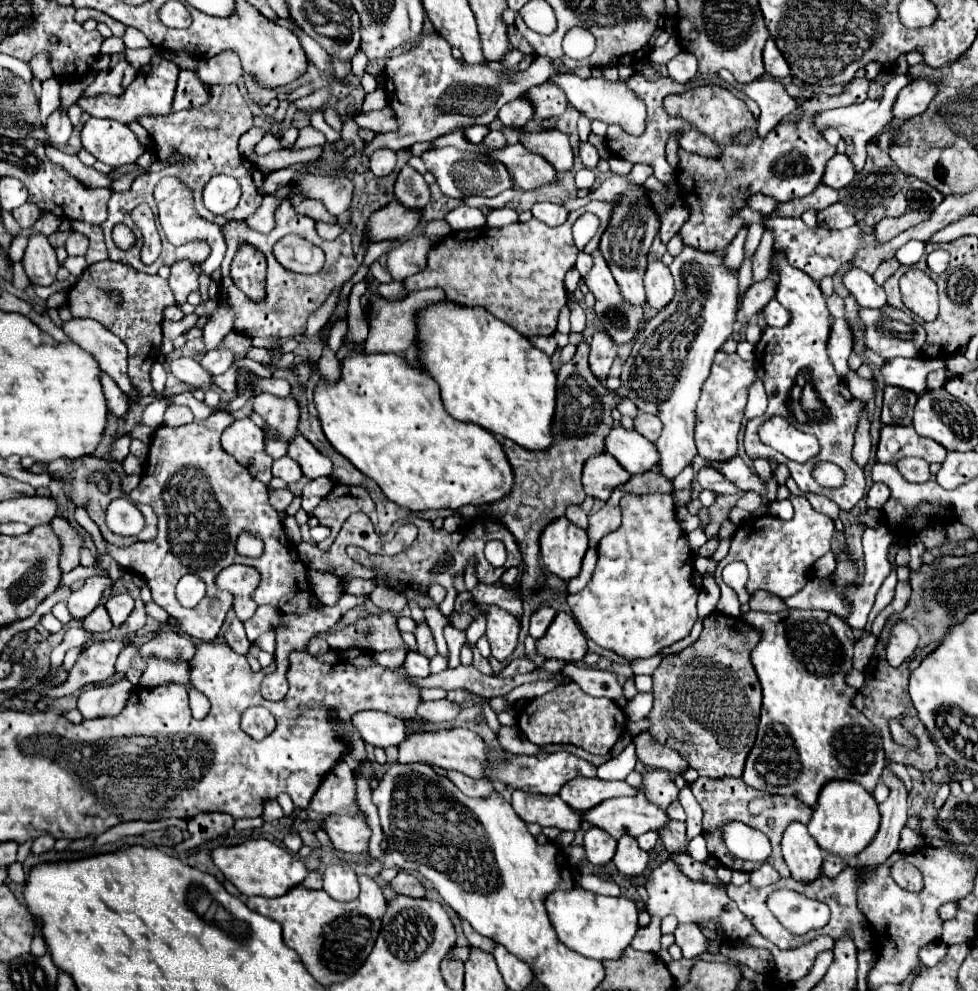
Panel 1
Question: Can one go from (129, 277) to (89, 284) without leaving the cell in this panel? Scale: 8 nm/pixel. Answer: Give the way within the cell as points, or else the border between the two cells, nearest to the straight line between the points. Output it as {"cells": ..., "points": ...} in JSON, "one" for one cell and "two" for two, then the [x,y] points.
{"cells":"one","points":[[123,284]]}

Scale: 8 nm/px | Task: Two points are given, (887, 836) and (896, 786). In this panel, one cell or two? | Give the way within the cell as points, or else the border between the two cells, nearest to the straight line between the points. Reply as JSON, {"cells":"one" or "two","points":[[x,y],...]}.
{"cells":"one","points":[[893,828]]}

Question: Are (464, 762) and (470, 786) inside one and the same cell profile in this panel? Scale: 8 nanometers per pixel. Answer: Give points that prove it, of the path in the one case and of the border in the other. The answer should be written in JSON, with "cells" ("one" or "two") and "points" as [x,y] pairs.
{"cells":"two","points":[[446,770],[458,770],[459,772],[467,774],[467,776],[472,776],[476,779],[484,777]]}

